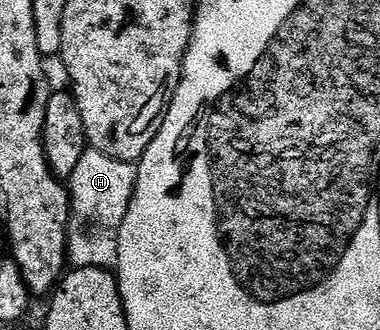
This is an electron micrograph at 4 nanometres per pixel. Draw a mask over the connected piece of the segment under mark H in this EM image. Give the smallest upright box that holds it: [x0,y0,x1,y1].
[67,149,137,268]

